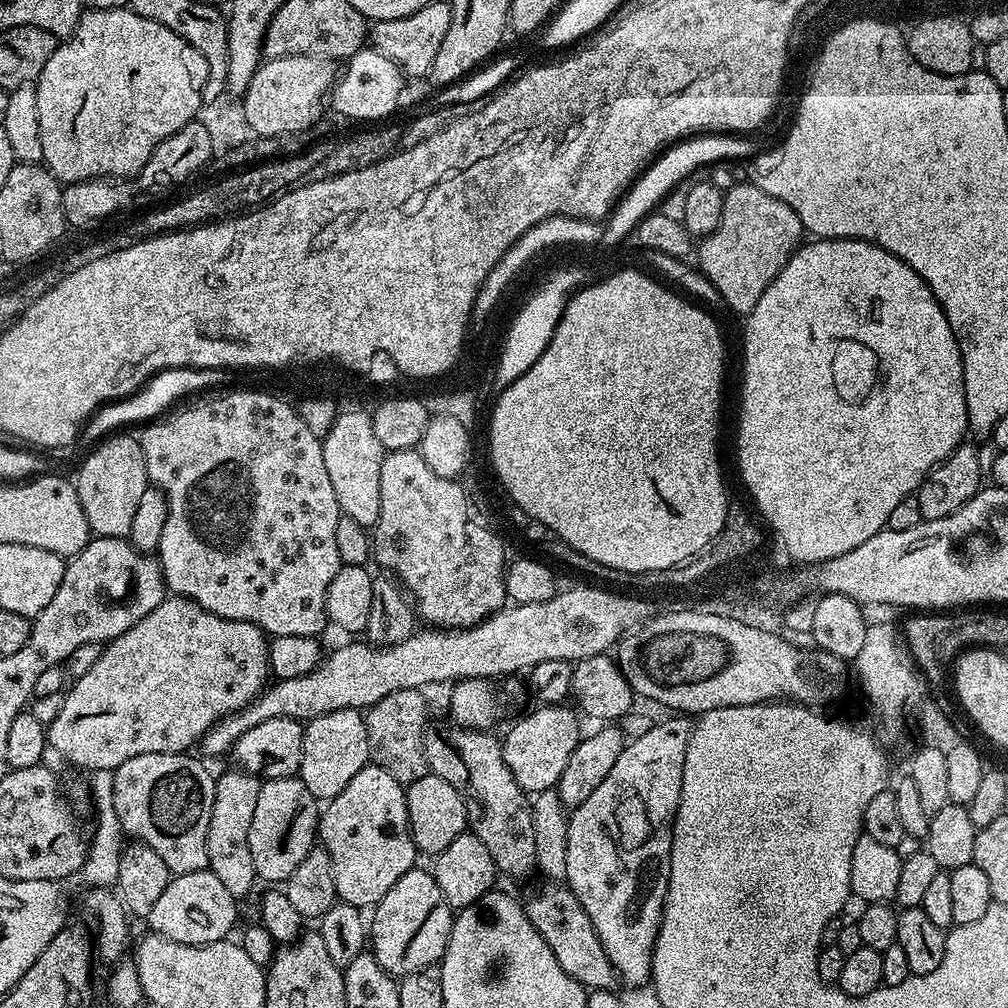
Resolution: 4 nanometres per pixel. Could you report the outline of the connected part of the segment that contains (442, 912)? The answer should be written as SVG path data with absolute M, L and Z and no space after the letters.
M423 866L410 869L374 906L370 916L370 951L393 976L399 978L439 965L452 933L454 909L446 902L435 875Z

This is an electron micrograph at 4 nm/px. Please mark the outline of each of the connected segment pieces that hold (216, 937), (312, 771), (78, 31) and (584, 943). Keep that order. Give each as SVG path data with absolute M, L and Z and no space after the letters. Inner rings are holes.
M210 870L191 872L181 876L173 875L169 879L166 890L162 890L154 910L150 910L150 914L146 918L146 924L152 927L149 929L155 935L165 936L174 942L182 942L183 944L213 944L225 939L229 935L228 931L235 926L236 904L238 904L237 897L232 896L230 890L226 890L226 886Z
M355 708L330 710L330 714L316 716L304 724L302 738L302 766L299 770L300 781L314 794L317 802L333 800L346 785L350 778L358 774L370 763L370 747L366 738L365 713Z
M127 6L81 11L76 29L57 43L34 84L43 163L64 186L84 180L135 178L150 162L158 145L197 119L202 105L200 95L207 84L206 58L190 42L178 38L174 30L134 14Z
M544 882L544 885L526 900L526 911L534 930L542 934L546 946L558 958L558 966L570 974L586 990L597 988L615 989L618 977L610 958L606 958L606 950L602 950L602 942L594 930L594 924L590 922L590 916L586 910L582 910L582 904L578 898L568 889L564 882Z

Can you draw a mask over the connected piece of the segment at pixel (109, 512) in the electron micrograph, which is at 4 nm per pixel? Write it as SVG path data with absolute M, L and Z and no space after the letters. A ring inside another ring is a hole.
M112 434L103 442L97 443L91 449L92 452L84 460L80 473L74 476L76 493L82 502L82 510L88 519L88 527L96 536L128 536L130 526L134 526L134 513L138 510L138 501L142 494L150 486L146 462L142 454L142 446L139 439L133 436L120 436L124 434Z

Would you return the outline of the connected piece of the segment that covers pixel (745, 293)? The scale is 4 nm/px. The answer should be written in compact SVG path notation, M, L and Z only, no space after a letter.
M736 184L724 192L722 218L715 230L699 241L694 260L700 273L718 290L721 301L747 314L758 306L758 298L800 247L804 235L798 214L786 202L766 194L757 184Z

